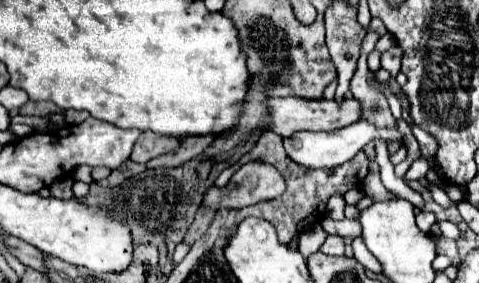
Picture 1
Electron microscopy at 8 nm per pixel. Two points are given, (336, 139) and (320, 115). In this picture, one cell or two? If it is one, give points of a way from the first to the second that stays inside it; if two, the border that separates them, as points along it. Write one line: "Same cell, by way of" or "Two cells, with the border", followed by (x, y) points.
Two cells, with the border (283, 139), (300, 131), (340, 130), (364, 119)

